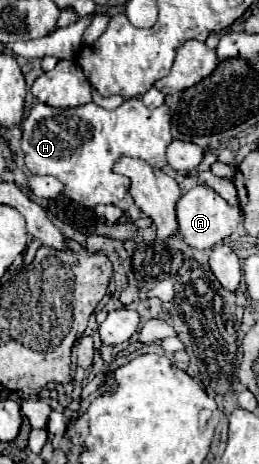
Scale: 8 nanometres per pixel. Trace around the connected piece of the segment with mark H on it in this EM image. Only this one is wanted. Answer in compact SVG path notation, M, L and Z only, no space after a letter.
M129 98L125 100L117 110L105 110L95 106L93 102L77 108L65 108L57 110L45 104L35 104L29 112L29 116L23 120L23 142L21 150L25 154L25 166L31 174L47 174L55 176L63 182L63 194L87 208L93 208L97 204L117 204L125 194L129 182L121 178L119 174L113 174L113 162L125 154L133 158L141 158L149 162L153 168L167 166L167 146L173 142L171 138L171 114L169 108L163 104L159 108L147 108L141 98Z

